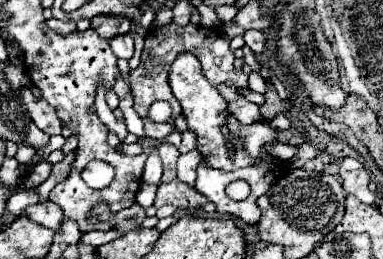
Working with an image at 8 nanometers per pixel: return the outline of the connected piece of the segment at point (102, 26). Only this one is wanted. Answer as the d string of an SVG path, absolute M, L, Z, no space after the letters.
M93 16L91 18L91 28L97 30L97 34L101 34L103 38L113 38L119 34L129 32L131 20L127 16Z

